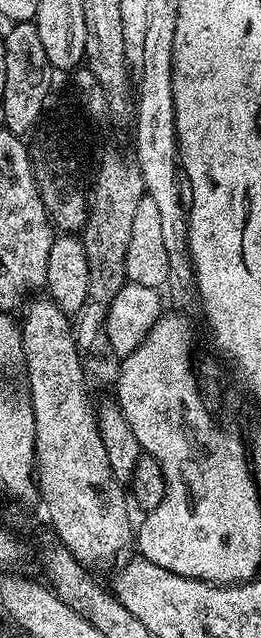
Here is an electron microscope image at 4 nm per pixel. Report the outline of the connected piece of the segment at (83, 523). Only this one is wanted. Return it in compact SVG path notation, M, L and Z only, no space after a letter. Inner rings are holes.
M33 297L28 300L23 311L25 320L20 320L19 323L21 333L19 355L25 358L25 379L29 382L27 402L33 409L33 420L35 421L35 451L41 451L41 455L53 455L53 467L69 467L69 471L53 471L53 475L49 475L49 471L45 471L45 475L35 475L35 483L49 483L49 487L45 487L45 491L49 491L49 495L53 495L53 503L61 503L61 507L65 507L65 499L69 499L69 507L73 507L73 515L80 513L86 515L82 520L73 519L73 523L77 523L77 539L69 539L69 543L65 547L73 552L73 558L81 560L86 565L105 563L108 559L115 558L124 549L125 542L128 539L130 542L131 539L129 513L125 510L127 495L126 492L125 495L121 492L124 491L122 484L118 483L111 473L107 461L107 449L103 449L103 441L99 437L95 407L92 402L89 404L89 395L85 392L87 380L85 370L81 368L81 358L75 345L70 316L65 315L63 309L59 309L59 305L55 305L53 299L37 298L41 297ZM89 487L105 487L105 499L109 499L109 507L105 507L102 519L97 520L98 523L101 523L101 543L93 543L93 535L97 535L97 524L91 516L95 514L97 507L93 507L93 499L89 499Z

